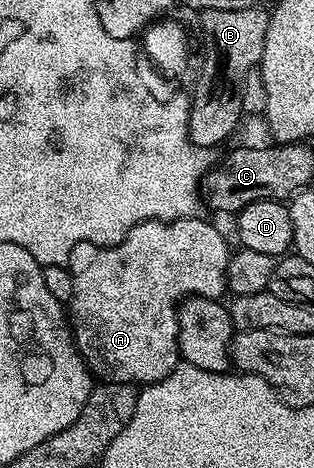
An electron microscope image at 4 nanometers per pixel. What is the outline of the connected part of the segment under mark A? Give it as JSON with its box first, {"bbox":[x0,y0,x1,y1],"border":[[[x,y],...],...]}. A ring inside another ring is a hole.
{"bbox":[66,218,230,385],"border":[[[200,218],[136,223],[123,241],[111,247],[99,247],[97,243],[74,245],[66,264],[74,277],[74,297],[70,304],[72,338],[84,364],[97,380],[147,385],[165,379],[182,362],[178,349],[180,304],[194,295],[219,300],[220,294],[229,290],[230,246],[214,224]]]}

